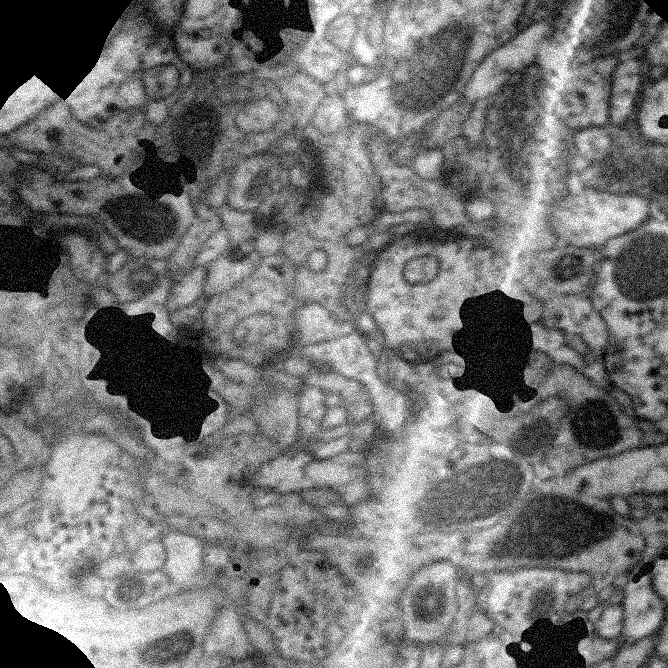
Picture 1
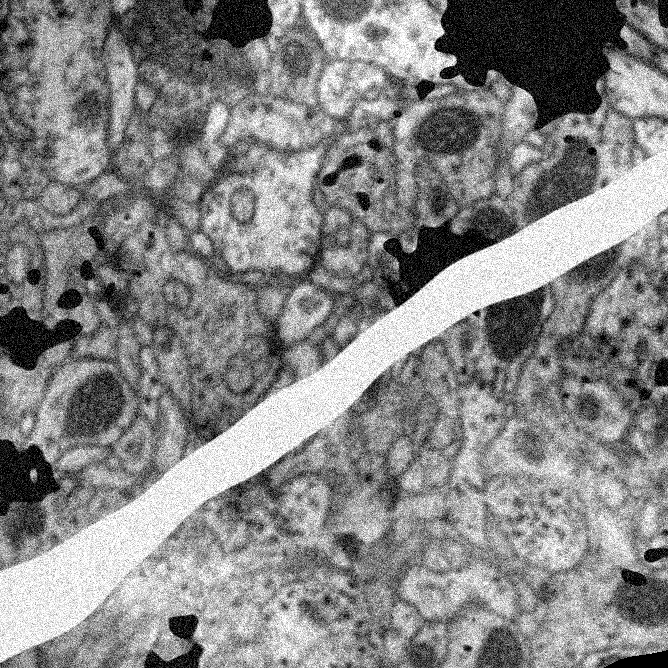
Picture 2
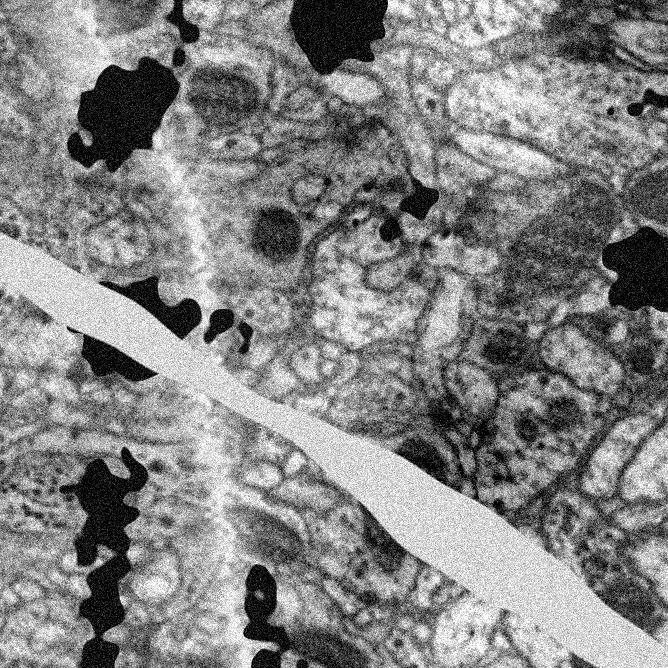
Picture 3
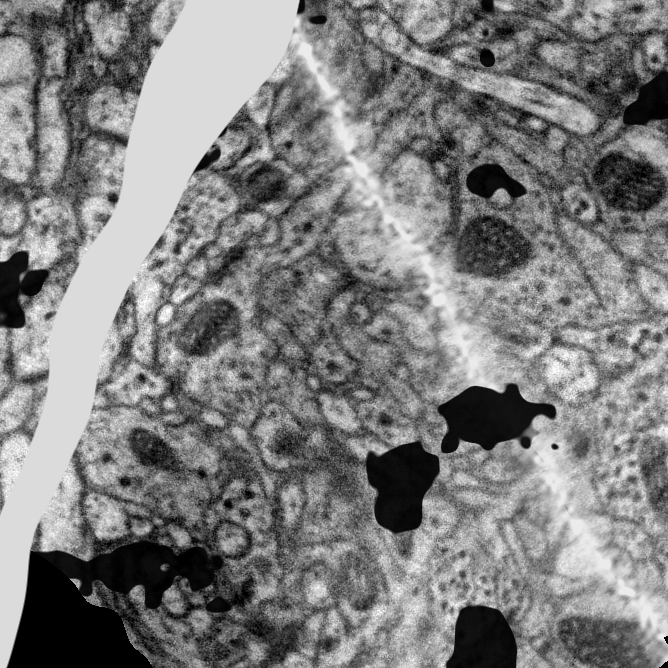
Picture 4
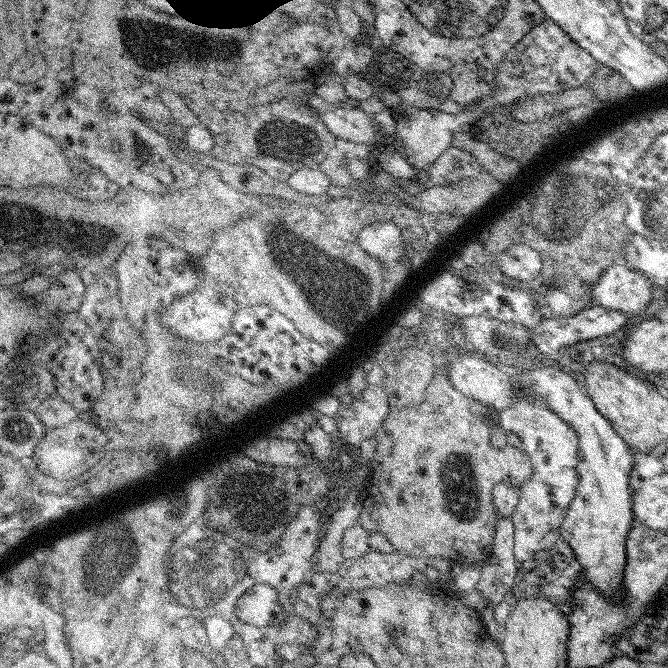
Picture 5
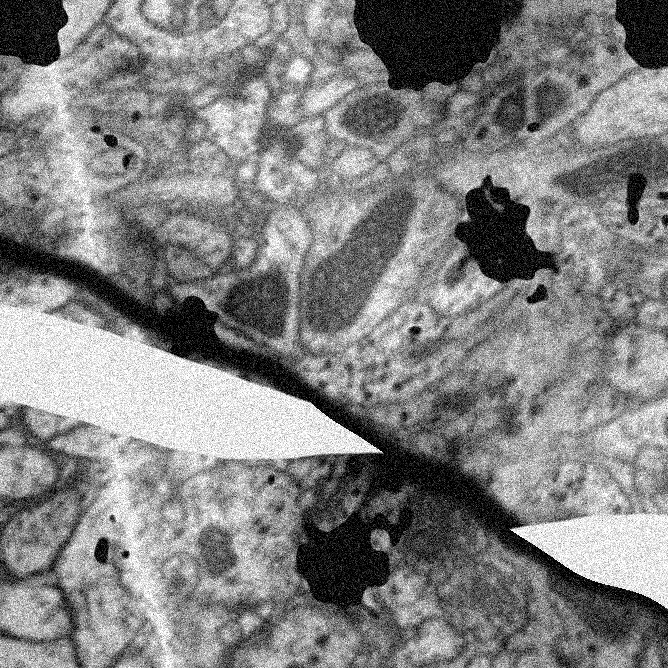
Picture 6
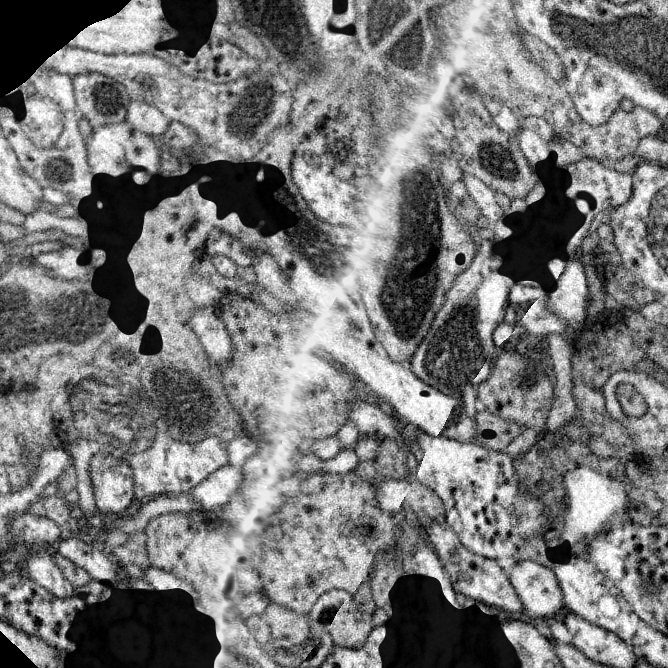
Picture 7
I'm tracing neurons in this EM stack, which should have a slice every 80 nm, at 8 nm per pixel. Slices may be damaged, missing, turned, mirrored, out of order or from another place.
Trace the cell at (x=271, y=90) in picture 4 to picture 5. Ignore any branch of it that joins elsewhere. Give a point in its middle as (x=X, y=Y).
(x=595, y=321)

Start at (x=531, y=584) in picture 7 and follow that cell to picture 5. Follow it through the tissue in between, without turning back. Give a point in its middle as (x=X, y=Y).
(x=622, y=289)

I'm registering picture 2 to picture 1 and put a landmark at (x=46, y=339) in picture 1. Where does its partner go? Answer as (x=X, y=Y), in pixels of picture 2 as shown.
(x=166, y=592)

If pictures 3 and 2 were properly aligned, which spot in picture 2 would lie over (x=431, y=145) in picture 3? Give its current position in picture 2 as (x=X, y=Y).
(x=120, y=189)

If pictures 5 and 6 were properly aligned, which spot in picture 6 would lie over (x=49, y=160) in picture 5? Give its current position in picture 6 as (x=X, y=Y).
(x=610, y=111)

